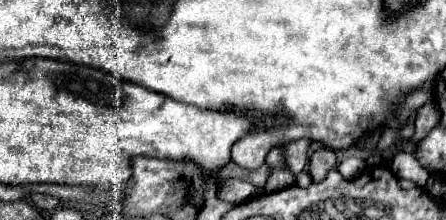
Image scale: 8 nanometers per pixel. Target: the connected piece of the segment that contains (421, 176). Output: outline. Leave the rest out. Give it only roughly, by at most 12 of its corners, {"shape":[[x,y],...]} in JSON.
{"shape":[[412,154],[394,156],[392,172],[426,186],[426,172]]}

